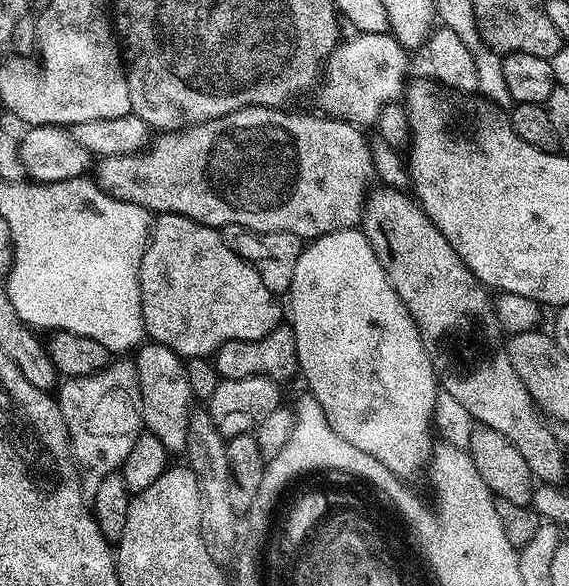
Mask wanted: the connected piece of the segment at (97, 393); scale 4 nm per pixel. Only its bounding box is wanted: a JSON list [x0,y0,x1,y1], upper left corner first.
[56,359,144,495]

